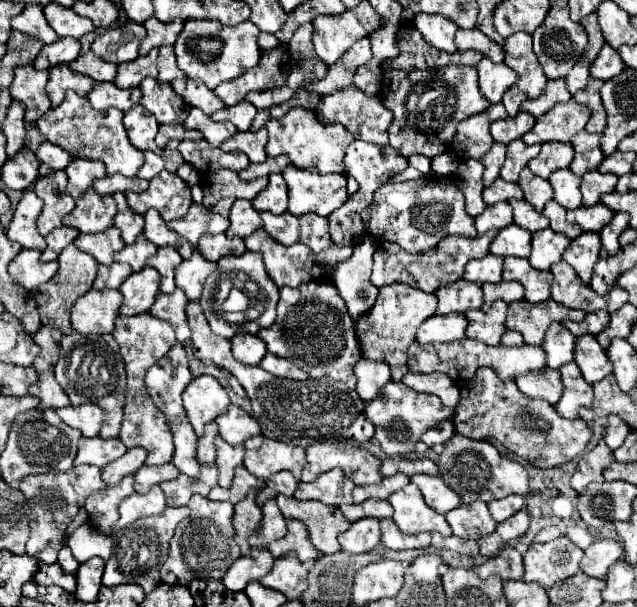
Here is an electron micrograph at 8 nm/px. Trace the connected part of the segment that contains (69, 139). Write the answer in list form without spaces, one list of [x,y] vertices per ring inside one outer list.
[[[67,91],[61,105],[51,107],[45,111],[37,125],[41,133],[55,145],[69,151],[71,157],[87,157],[87,159],[99,159],[105,163],[107,173],[121,173],[125,177],[135,177],[139,167],[143,165],[143,153],[137,151],[129,139],[127,131],[123,127],[123,113],[117,109],[105,109],[105,111],[93,111],[87,97],[79,97],[75,91]]]

